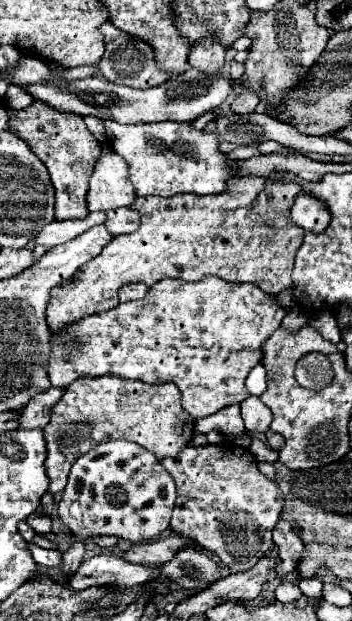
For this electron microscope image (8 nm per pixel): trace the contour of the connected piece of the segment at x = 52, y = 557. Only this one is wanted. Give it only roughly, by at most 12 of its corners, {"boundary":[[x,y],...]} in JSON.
{"boundary":[[30,544],[34,560],[46,568],[62,564],[60,550],[44,550]]}

